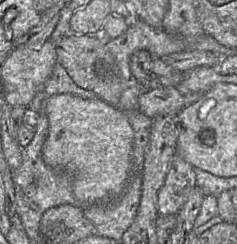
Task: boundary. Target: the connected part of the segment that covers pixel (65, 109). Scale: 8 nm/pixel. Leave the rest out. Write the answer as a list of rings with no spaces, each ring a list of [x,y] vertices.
[[[58,94],[45,99],[42,114],[48,122],[48,134],[42,147],[44,163],[56,174],[67,177],[81,203],[118,200],[128,178],[134,139],[124,112],[98,98]]]

